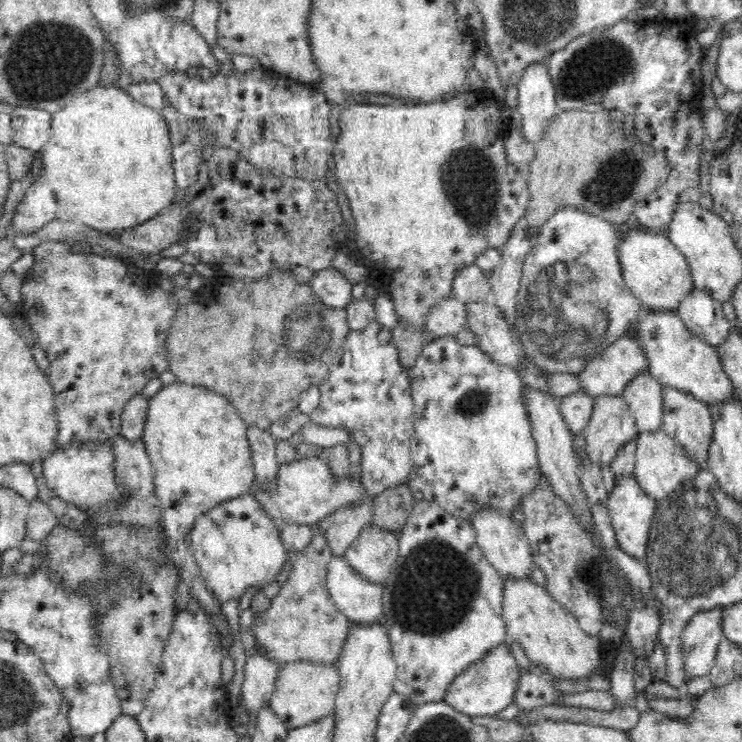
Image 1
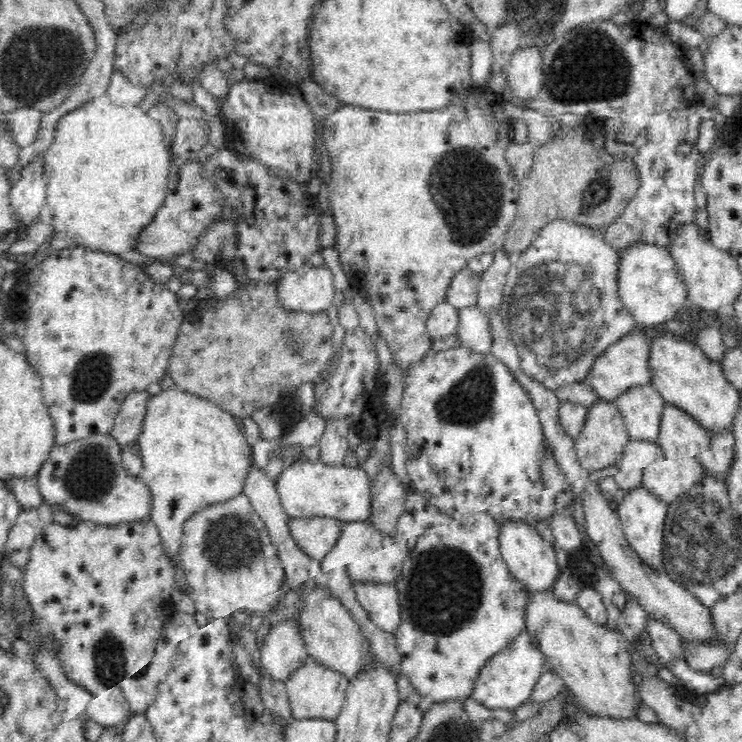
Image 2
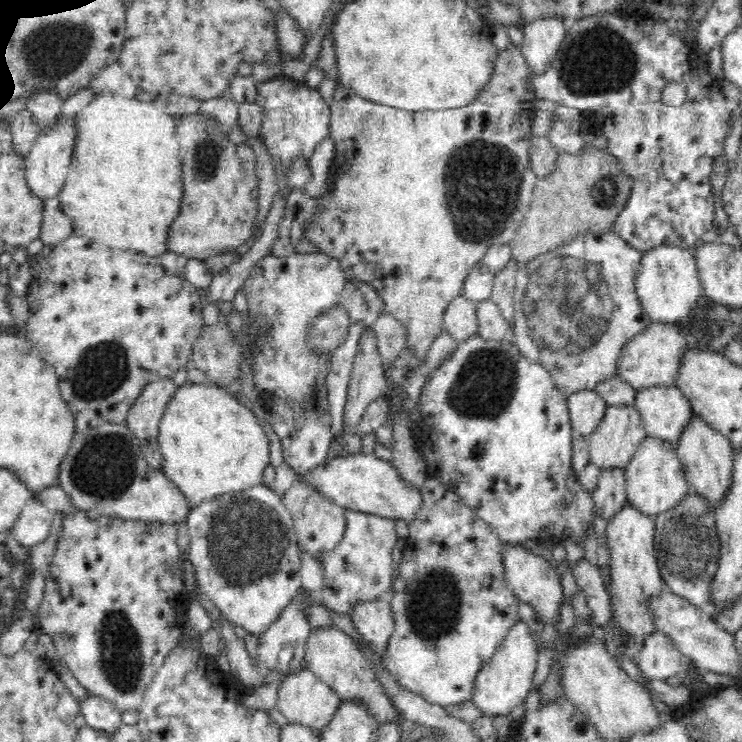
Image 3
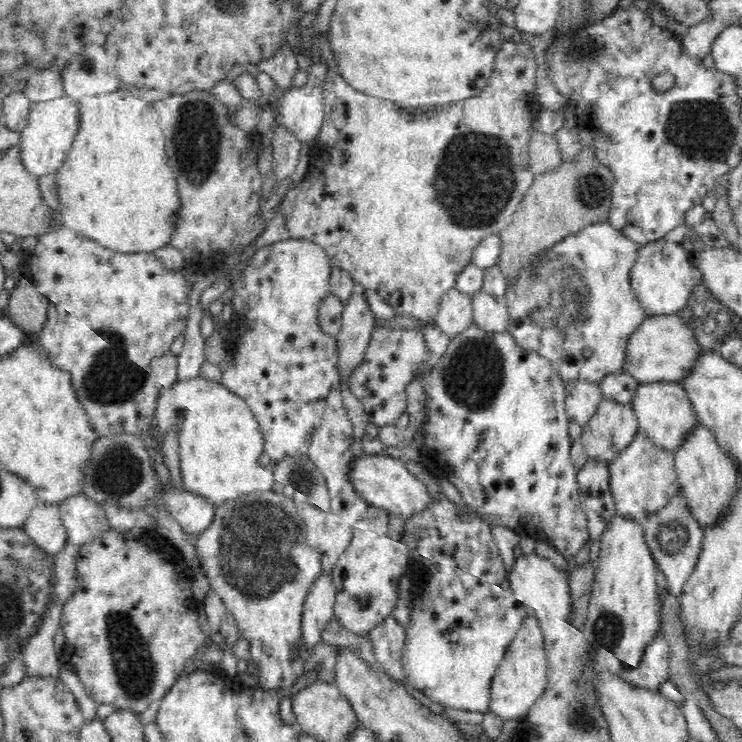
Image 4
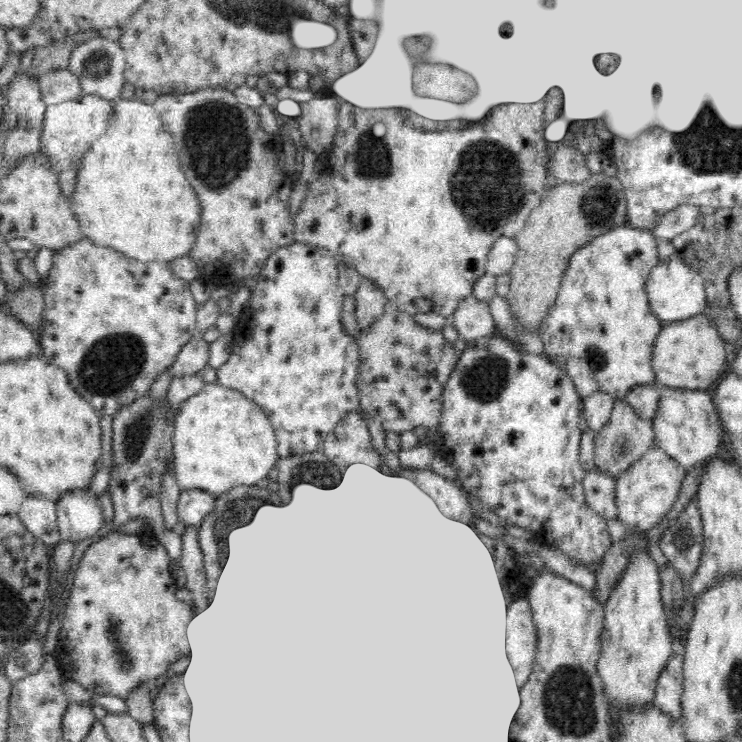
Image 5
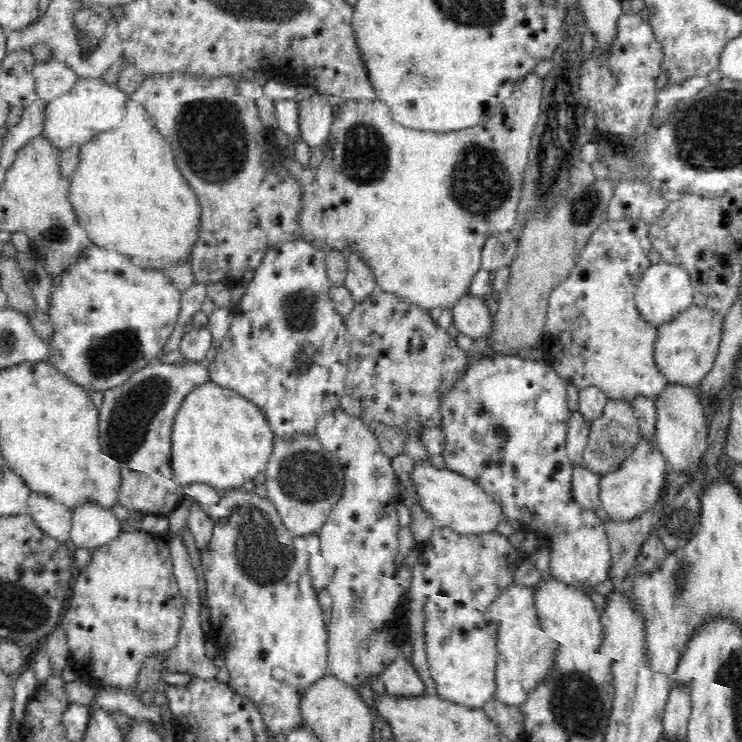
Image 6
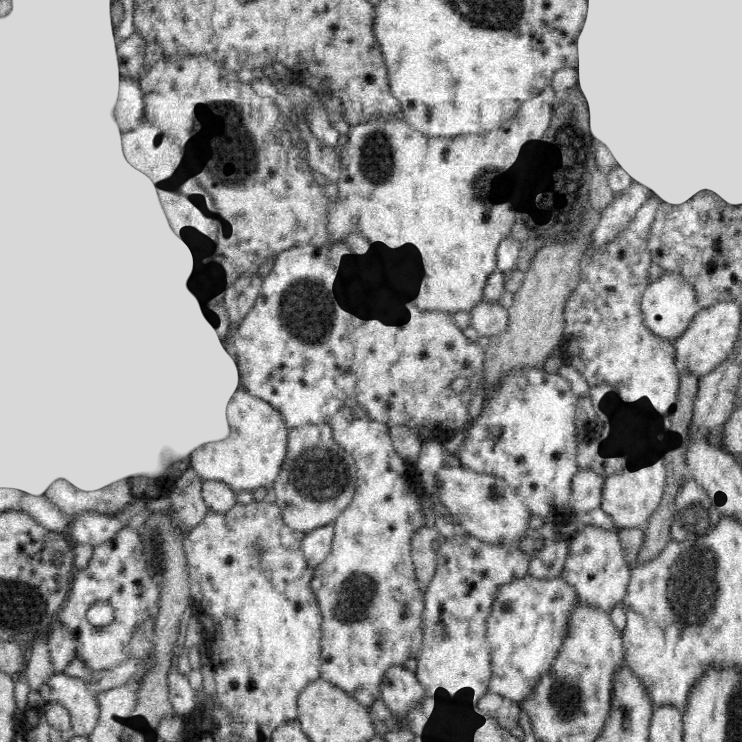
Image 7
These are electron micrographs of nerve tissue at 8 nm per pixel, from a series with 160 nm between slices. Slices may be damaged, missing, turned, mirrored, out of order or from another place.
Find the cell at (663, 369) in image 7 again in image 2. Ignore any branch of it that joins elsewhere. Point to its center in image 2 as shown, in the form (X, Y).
(562, 302)

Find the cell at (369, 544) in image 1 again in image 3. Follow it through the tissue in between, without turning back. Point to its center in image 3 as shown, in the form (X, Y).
(361, 568)

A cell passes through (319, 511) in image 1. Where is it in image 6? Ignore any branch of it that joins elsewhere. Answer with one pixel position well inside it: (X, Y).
(454, 502)

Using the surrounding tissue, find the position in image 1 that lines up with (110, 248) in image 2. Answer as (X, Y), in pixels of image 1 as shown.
(122, 243)

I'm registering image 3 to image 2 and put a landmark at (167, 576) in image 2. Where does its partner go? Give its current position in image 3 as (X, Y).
(179, 571)

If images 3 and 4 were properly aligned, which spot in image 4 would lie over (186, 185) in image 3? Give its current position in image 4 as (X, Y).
(175, 178)

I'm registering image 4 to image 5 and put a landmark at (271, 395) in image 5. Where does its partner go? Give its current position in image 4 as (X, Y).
(260, 388)

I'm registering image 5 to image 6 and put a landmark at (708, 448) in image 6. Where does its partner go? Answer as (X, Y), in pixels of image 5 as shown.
(717, 451)

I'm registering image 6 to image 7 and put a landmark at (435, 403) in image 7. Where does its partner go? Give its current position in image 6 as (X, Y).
(426, 400)

